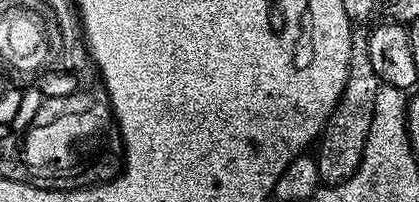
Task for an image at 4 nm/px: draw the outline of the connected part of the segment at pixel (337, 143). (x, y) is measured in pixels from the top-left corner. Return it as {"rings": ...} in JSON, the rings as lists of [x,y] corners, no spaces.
{"rings":[[[363,28],[352,30],[350,63],[346,75],[346,85],[334,107],[324,129],[320,132],[318,144],[314,149],[318,175],[324,185],[337,185],[354,173],[360,166],[366,139],[370,131],[370,119],[374,115],[374,99],[378,95],[382,82],[374,75],[368,50],[368,33]]]}

